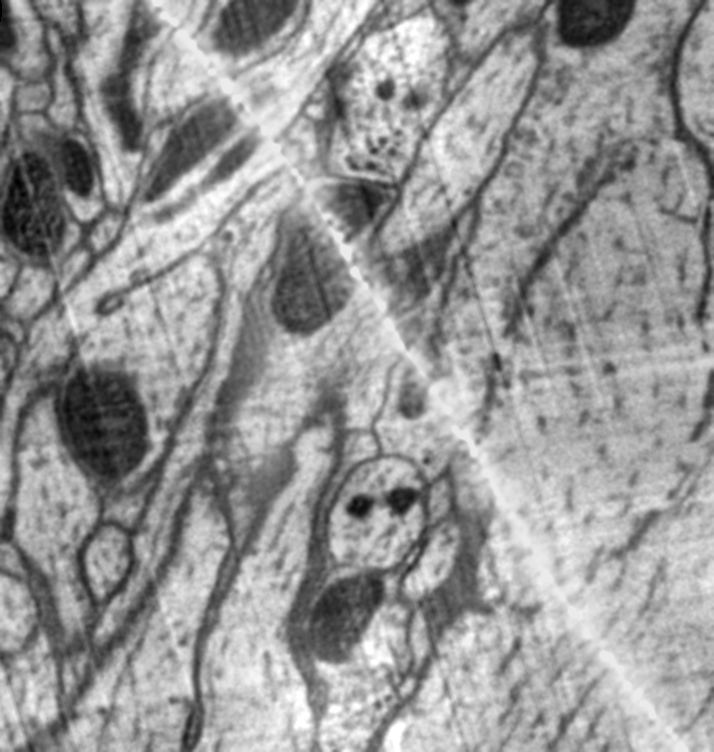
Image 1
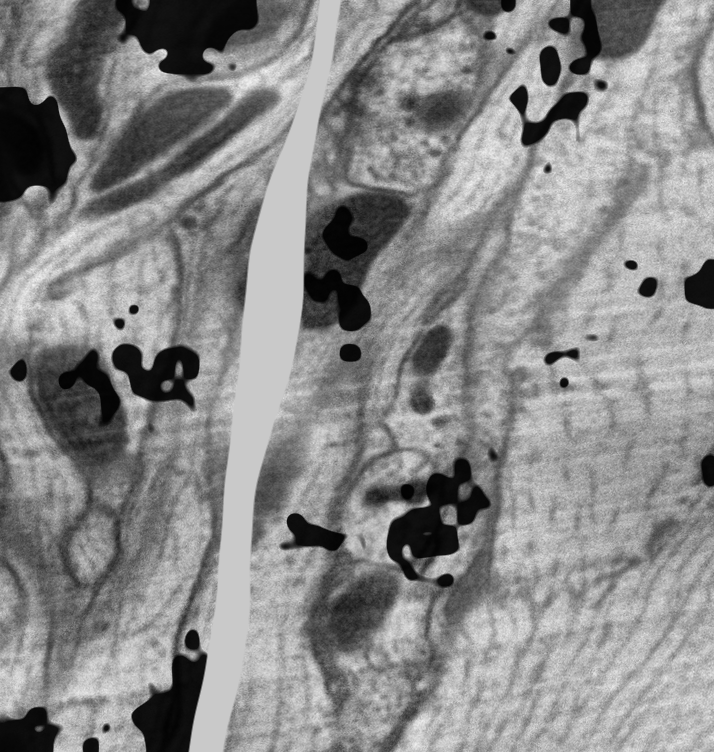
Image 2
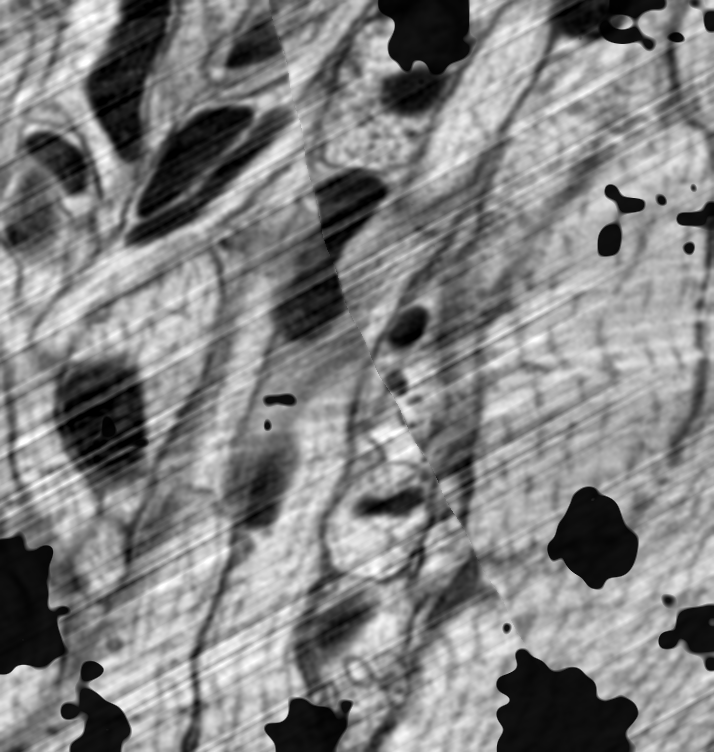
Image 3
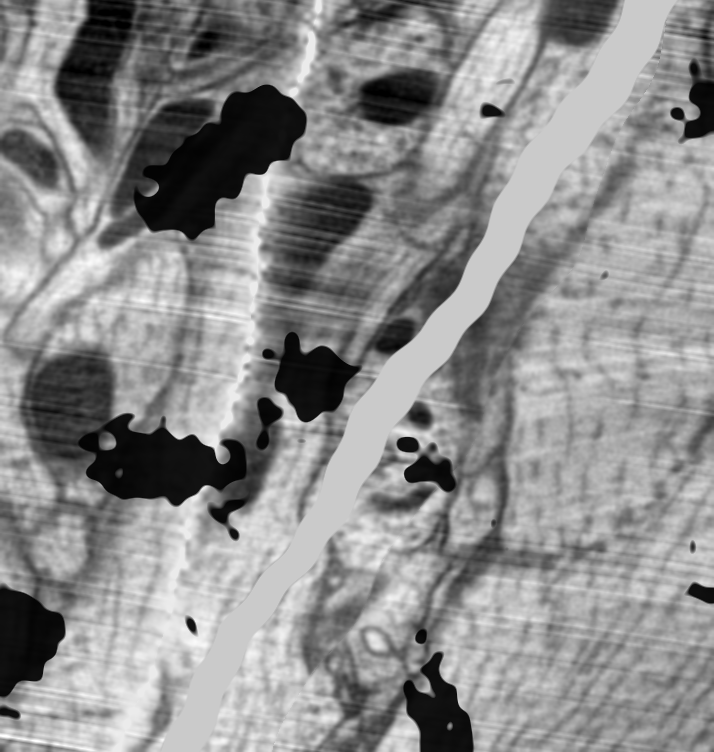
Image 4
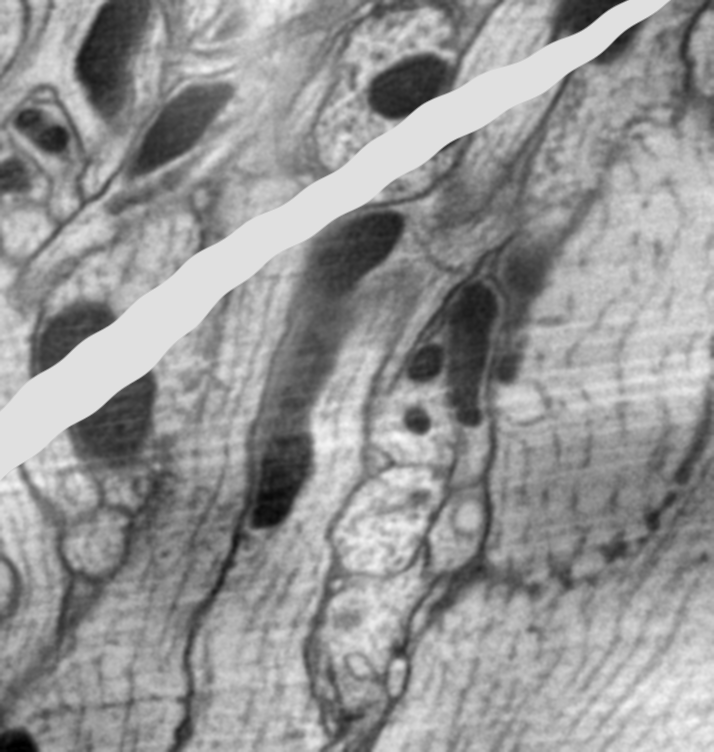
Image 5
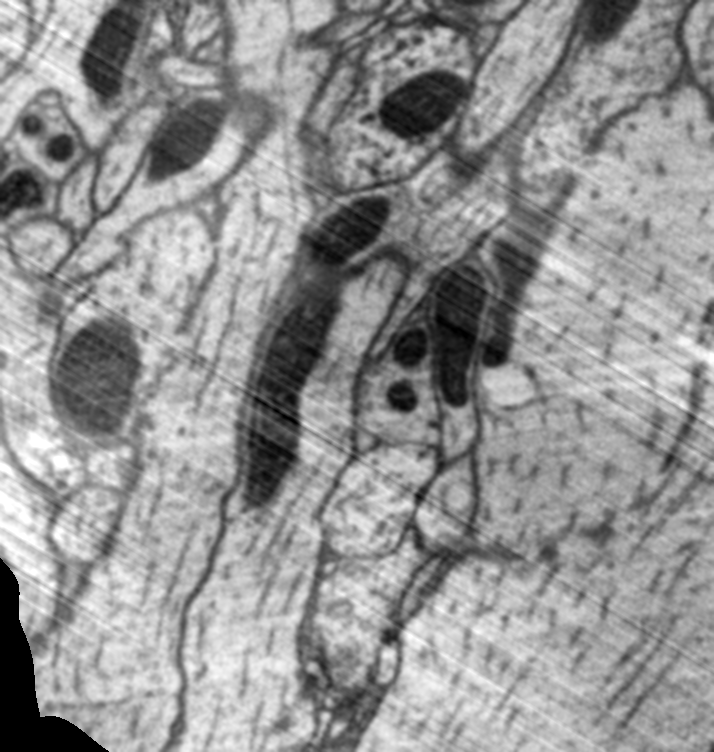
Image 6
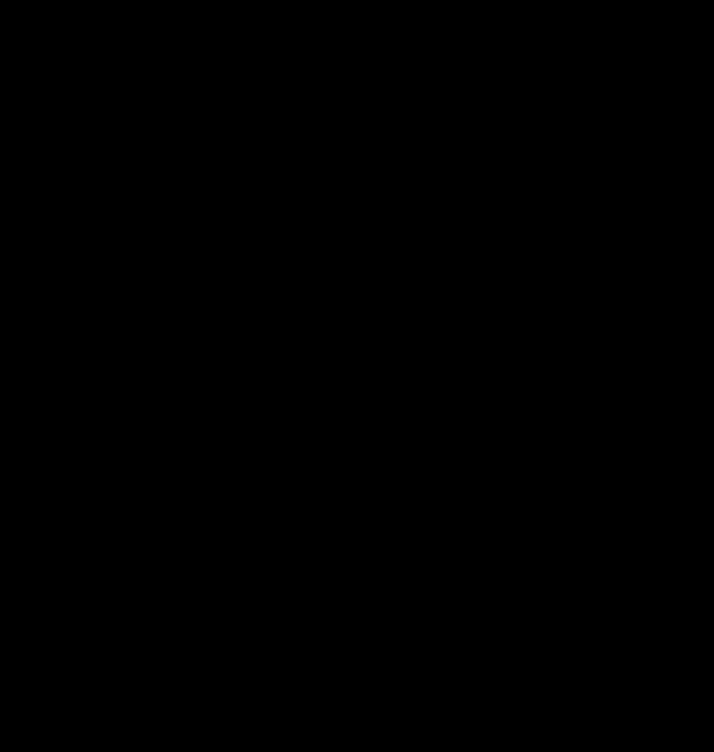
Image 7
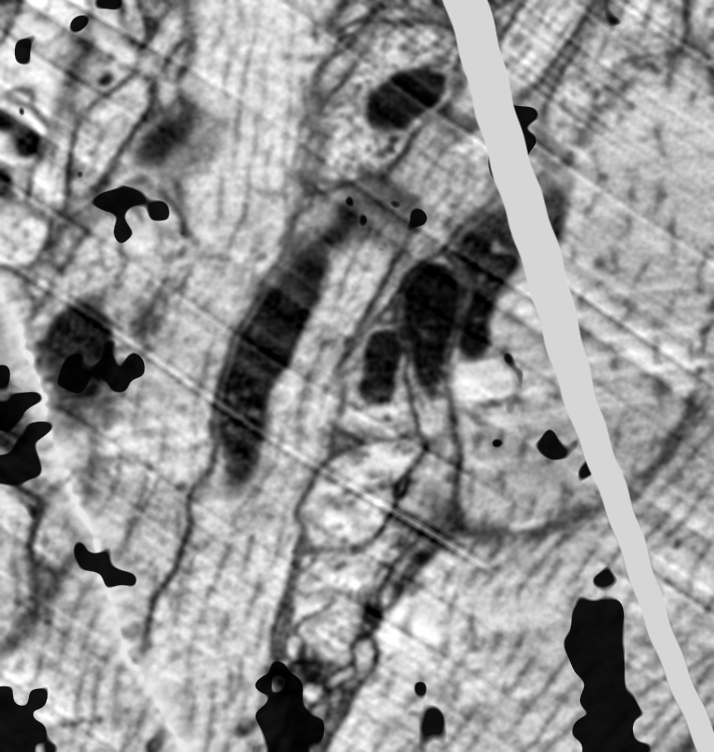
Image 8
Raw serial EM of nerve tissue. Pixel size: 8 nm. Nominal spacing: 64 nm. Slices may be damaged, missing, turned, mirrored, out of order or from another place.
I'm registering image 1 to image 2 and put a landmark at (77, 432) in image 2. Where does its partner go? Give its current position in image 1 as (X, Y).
(93, 442)

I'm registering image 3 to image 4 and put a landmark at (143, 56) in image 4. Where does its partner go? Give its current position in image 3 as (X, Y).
(178, 62)

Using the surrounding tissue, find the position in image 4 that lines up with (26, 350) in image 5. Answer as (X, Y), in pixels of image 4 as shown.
(19, 389)

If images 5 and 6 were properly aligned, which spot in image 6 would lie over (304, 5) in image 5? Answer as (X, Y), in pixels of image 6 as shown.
(314, 20)

